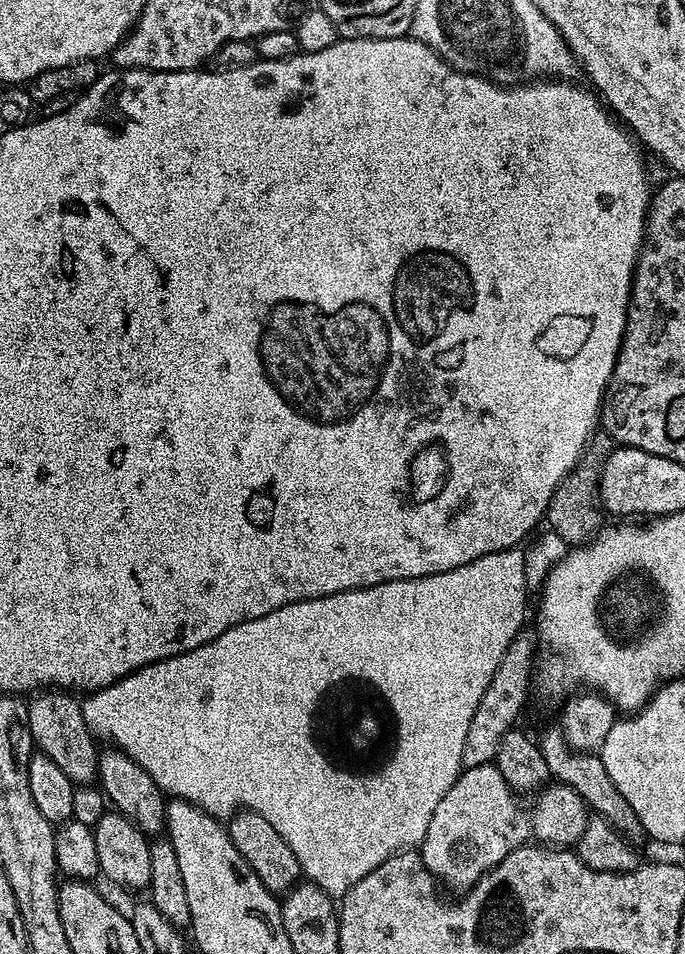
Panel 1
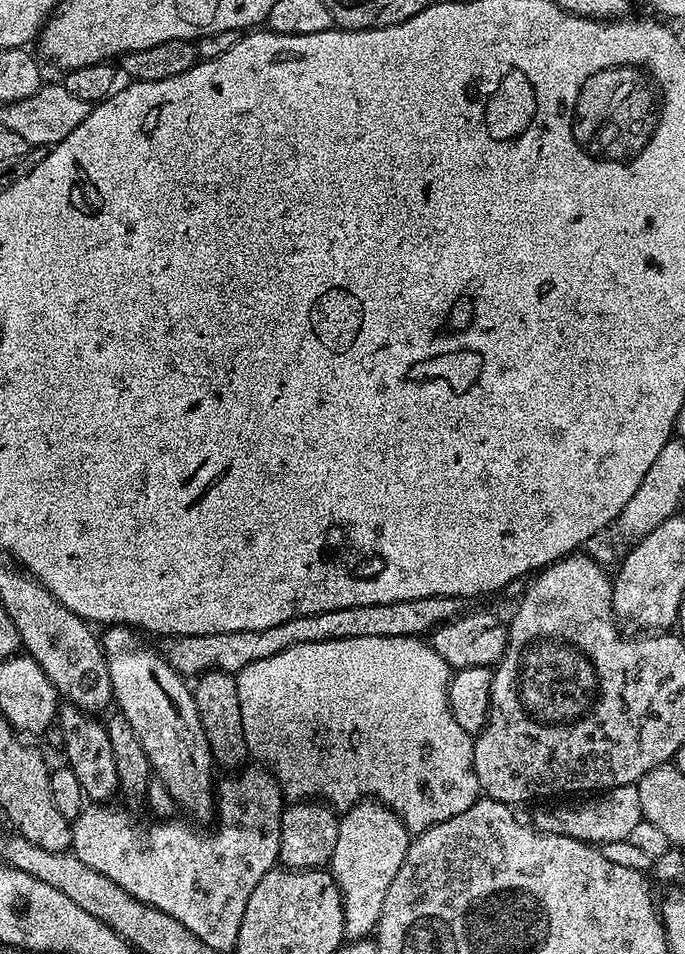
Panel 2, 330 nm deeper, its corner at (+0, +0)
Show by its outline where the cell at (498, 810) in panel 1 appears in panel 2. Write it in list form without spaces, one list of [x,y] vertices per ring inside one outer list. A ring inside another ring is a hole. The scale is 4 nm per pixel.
[[[627,784],[626,786],[611,788],[607,794],[596,794],[591,798],[584,798],[581,804],[564,804],[568,802],[560,802],[557,808],[549,810],[545,816],[540,816],[534,820],[535,827],[546,831],[553,832],[559,836],[569,836],[575,840],[582,840],[585,844],[599,846],[609,844],[610,842],[618,842],[627,840],[634,827],[638,826],[638,822],[643,819],[640,804],[640,794],[637,785]]]

